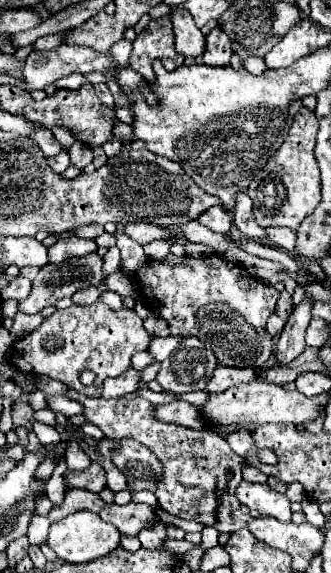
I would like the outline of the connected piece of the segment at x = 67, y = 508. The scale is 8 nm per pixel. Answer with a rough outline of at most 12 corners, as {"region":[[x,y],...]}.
{"region":[[67,489],[63,503],[53,505],[49,521],[55,523],[75,511],[103,509],[97,493]]}

